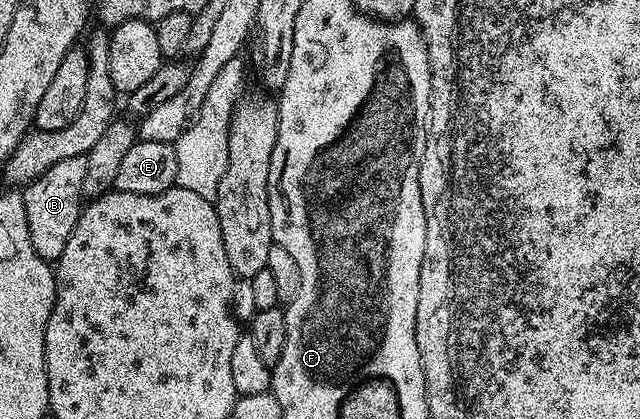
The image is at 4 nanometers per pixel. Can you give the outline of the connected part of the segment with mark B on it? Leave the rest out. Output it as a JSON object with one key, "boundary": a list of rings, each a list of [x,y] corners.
{"boundary":[[[72,156],[69,160],[61,160],[53,164],[39,178],[26,183],[22,191],[25,200],[25,216],[29,220],[29,240],[33,240],[33,248],[37,248],[37,256],[46,262],[54,263],[65,252],[65,244],[69,244],[69,236],[73,236],[73,228],[79,219],[79,212],[85,205],[83,185],[87,160],[84,156]]]}

